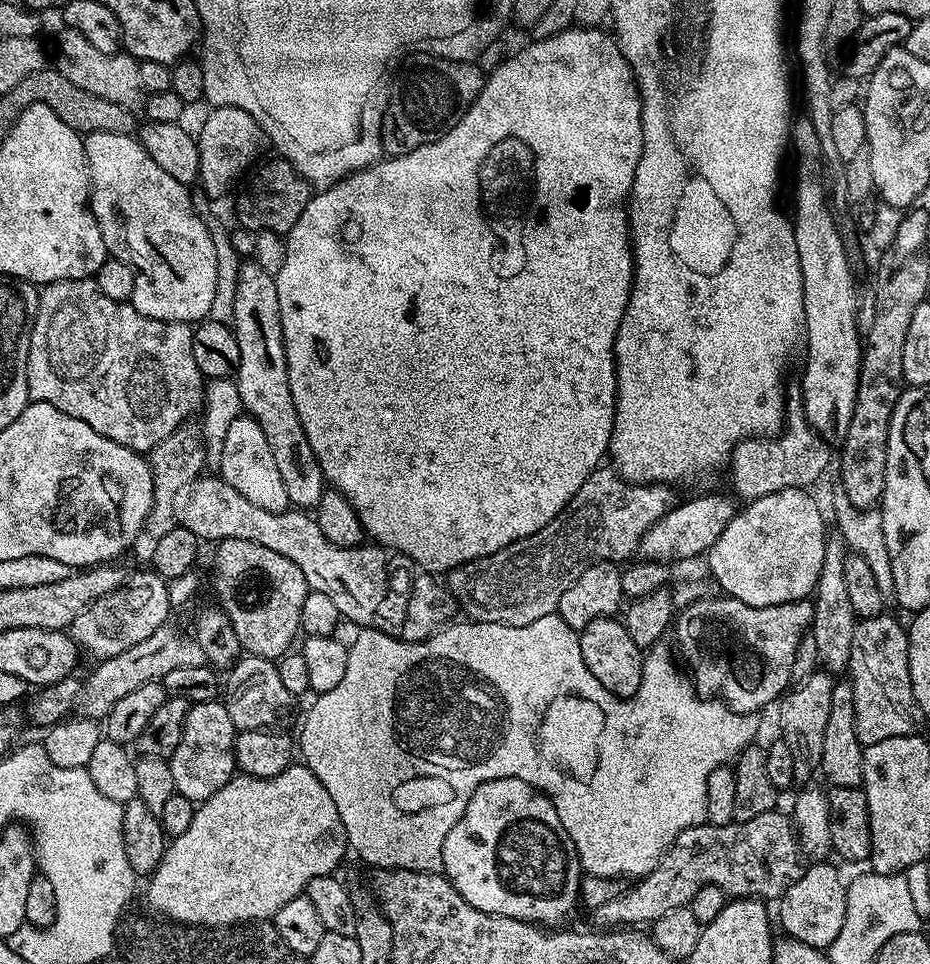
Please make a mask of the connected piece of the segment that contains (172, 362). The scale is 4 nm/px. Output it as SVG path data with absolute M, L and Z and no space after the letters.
M95 279L59 280L43 285L36 321L30 334L26 378L28 398L41 400L138 453L146 454L162 438L201 411L206 378L194 362L193 329L173 320L143 316L131 302L111 300L98 290Z

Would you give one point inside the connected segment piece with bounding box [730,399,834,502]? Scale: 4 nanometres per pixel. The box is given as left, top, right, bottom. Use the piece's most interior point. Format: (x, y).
(797, 457)

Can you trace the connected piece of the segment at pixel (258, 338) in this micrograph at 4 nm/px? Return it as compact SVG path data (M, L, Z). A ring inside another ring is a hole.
M254 262L240 265L230 323L238 338L240 359L234 379L242 398L243 411L254 417L258 426L262 426L262 434L266 434L266 443L274 453L274 462L286 485L289 505L300 510L312 510L326 491L326 481L314 450L310 450L310 438L306 438L306 430L302 430L302 418L298 418L294 394L290 394L276 277L262 265L250 263Z

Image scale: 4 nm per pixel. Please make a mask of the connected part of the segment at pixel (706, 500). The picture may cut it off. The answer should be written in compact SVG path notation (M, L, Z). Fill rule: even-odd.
M696 496L685 504L677 503L665 516L658 518L650 530L646 530L638 549L639 555L646 560L661 562L688 560L691 556L703 557L718 540L718 534L722 534L722 530L736 517L737 501L728 496Z

